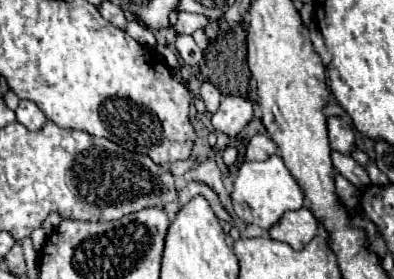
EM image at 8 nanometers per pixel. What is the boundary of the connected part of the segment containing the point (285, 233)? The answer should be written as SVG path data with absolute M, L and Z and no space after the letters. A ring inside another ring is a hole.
M302 207L298 211L286 211L286 215L282 215L274 227L270 227L268 235L290 245L292 249L302 249L316 235L316 227L318 221L312 211Z

